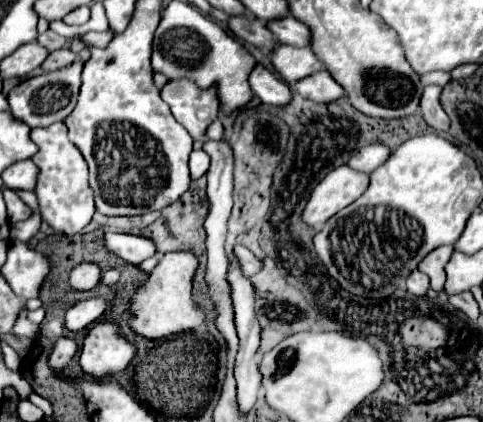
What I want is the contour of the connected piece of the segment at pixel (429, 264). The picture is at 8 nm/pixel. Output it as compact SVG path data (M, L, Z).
M439 246L433 252L429 252L419 264L419 270L429 276L431 288L435 292L443 290L443 284L445 284L445 270L443 268L449 262L451 254L453 254L453 246Z

